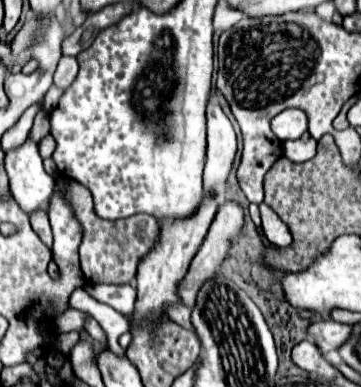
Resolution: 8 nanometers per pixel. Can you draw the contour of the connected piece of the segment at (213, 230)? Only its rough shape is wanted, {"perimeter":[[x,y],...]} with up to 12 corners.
{"perimeter":[[226,202],[194,256],[178,298],[188,308],[208,278],[218,272],[244,212]]}

